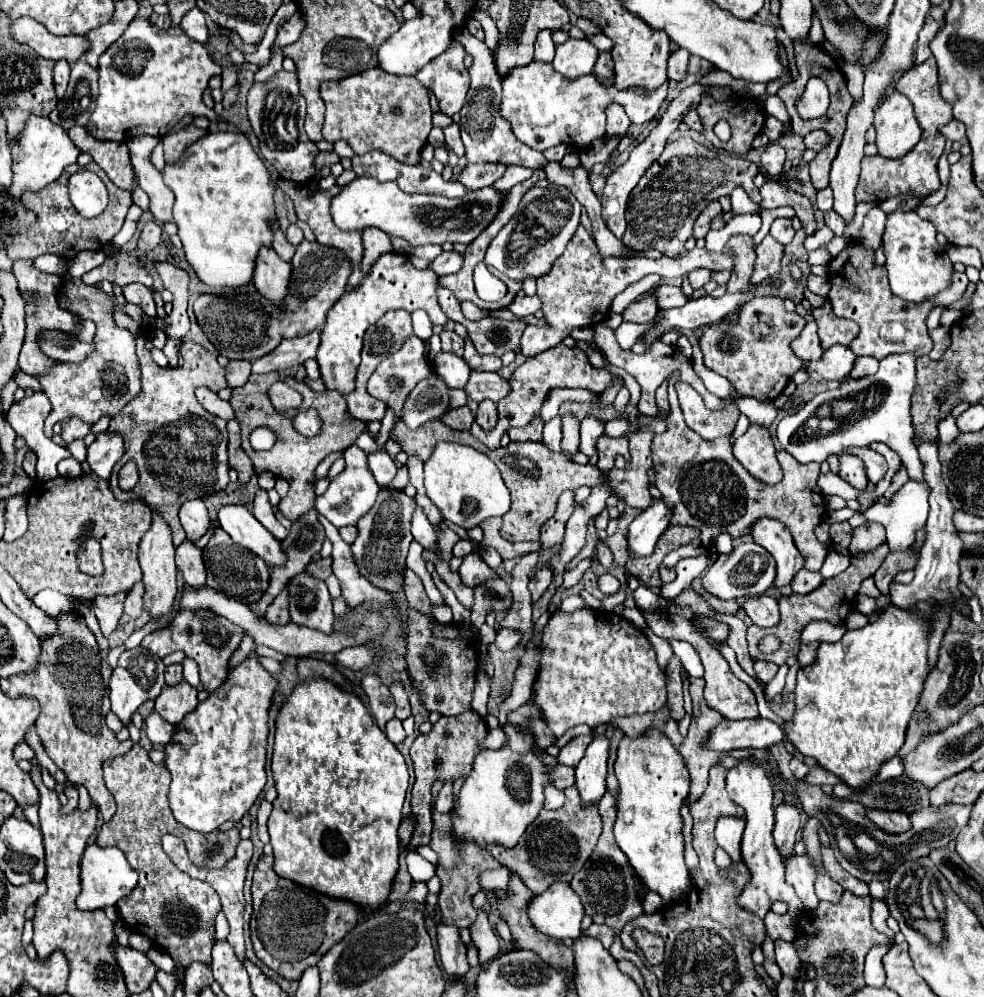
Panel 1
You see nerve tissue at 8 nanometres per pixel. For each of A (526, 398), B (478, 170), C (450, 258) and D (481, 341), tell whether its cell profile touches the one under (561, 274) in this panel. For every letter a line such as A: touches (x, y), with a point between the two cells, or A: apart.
A: touches (544, 350)
B: apart
C: apart
D: touches (521, 336)

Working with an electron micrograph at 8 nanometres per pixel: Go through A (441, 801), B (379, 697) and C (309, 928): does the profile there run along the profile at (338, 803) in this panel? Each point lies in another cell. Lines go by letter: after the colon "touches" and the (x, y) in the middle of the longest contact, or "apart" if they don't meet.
A: apart
B: touches (374, 719)
C: touches (314, 890)

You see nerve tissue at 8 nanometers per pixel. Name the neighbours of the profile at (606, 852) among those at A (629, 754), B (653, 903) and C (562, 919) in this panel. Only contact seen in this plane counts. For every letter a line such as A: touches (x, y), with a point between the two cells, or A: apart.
A: touches (622, 850)
B: touches (642, 904)
C: touches (578, 897)

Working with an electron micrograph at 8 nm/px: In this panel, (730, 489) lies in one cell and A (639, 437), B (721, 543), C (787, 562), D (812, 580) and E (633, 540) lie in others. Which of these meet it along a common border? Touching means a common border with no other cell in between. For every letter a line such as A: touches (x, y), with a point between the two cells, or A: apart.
A: touches (650, 452)
B: touches (719, 534)
C: touches (789, 532)
D: touches (811, 570)
E: touches (669, 509)

